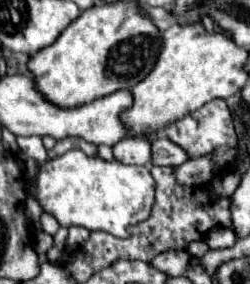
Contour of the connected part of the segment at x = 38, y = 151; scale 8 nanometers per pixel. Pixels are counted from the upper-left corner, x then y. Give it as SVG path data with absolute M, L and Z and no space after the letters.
M19 136L17 144L19 144L21 154L25 154L41 164L47 160L47 150L43 148L43 142L39 136Z

